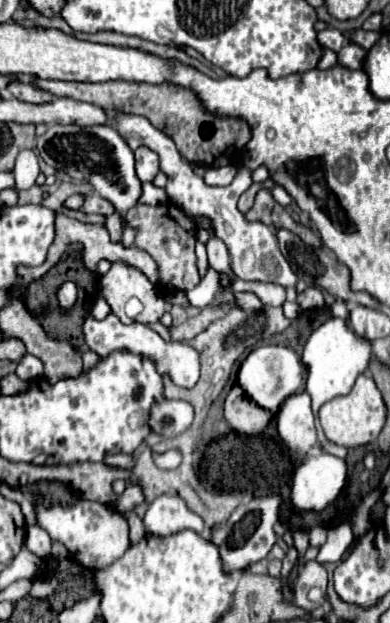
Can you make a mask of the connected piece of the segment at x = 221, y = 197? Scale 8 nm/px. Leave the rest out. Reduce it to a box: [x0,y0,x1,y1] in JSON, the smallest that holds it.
[112,112,298,288]

